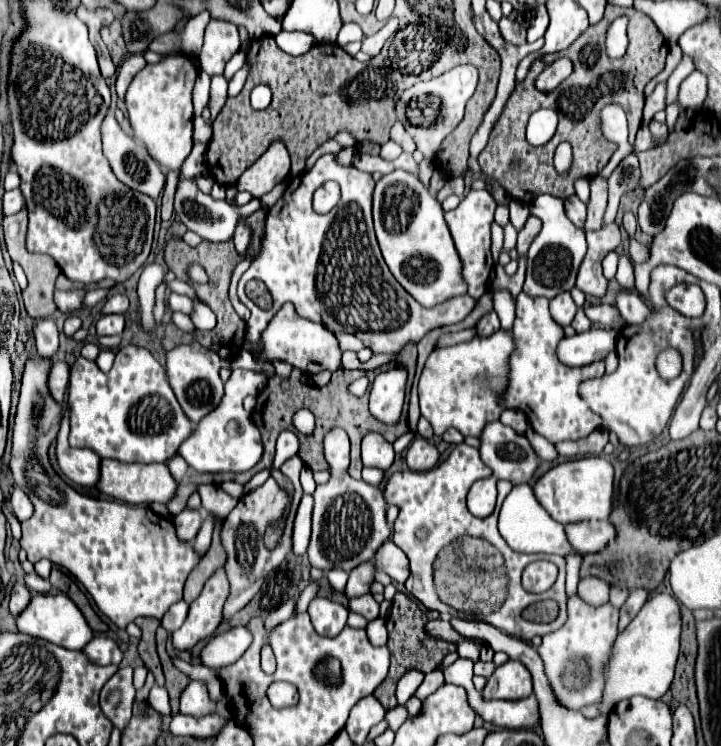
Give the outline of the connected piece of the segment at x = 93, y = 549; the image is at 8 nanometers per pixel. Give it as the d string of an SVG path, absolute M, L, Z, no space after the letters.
M42 358L28 360L22 376L22 390L20 390L20 402L16 412L16 424L14 424L10 470L18 488L22 488L30 496L36 508L34 516L22 522L20 546L28 552L28 560L32 564L38 562L40 558L48 558L52 564L72 572L84 584L88 594L94 598L98 610L106 614L118 628L126 628L126 624L134 622L138 616L162 618L174 602L182 600L182 588L186 576L200 562L200 556L194 552L192 544L180 542L176 538L174 524L170 520L154 512L150 518L150 510L146 506L142 504L130 506L116 500L88 498L84 494L78 494L74 488L70 488L52 470L48 460L48 446L52 440L56 440L60 428L60 404L54 402L48 392L48 370L50 370L50 362Z

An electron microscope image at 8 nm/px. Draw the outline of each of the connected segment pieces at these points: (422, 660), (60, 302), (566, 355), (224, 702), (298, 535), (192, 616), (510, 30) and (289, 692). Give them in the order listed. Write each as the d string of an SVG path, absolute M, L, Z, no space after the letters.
M398 592L392 600L392 610L390 610L390 618L388 618L388 650L390 650L390 656L392 656L392 662L390 662L390 672L388 672L388 682L384 680L376 690L374 690L374 696L378 698L378 702L390 710L394 708L398 702L396 702L396 696L394 696L394 690L396 690L396 682L398 678L416 668L424 674L432 672L440 662L442 658L448 654L448 652L456 652L456 646L446 642L446 640L438 640L434 636L430 636L426 632L426 624L430 620L434 620L438 616L438 612L430 612L426 608L422 608L416 600L412 600L408 594L404 592Z
M58 292L56 294L56 306L58 310L72 314L82 306L82 294L72 294L72 292Z
M592 328L588 332L564 338L558 344L558 358L568 366L586 366L596 360L604 360L616 346L616 332Z
M200 680L188 682L180 696L180 714L190 714L190 716L204 716L210 712L218 712L220 716L232 718L230 706L228 706L228 696L224 696L220 702L212 702L208 698L206 684Z
M304 494L294 518L294 530L292 530L292 552L296 556L306 554L308 542L310 542L310 516L312 516L312 496Z
M218 568L206 580L200 596L190 604L184 624L172 634L174 648L190 650L196 642L212 636L222 622L222 608L228 594L230 584L226 580L226 572L224 568Z
M502 18L502 20L498 22L498 26L500 26L502 38L504 38L508 44L514 44L514 46L526 44L526 28L520 26L516 20Z
M274 682L268 688L268 698L274 708L288 708L298 704L298 690L286 682Z

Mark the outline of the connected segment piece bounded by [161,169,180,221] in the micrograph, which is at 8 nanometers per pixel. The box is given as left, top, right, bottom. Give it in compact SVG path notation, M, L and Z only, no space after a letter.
M180 169L170 171L166 178L166 184L163 190L162 196L162 207L161 207L161 218L163 221L167 221L173 214L173 202L176 187L178 184Z

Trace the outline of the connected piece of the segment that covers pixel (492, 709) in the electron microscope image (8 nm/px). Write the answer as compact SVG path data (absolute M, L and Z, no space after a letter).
M476 688L468 690L468 702L476 714L498 728L512 728L512 730L532 730L540 726L538 716L538 700L534 694L522 700L482 700L476 694Z

